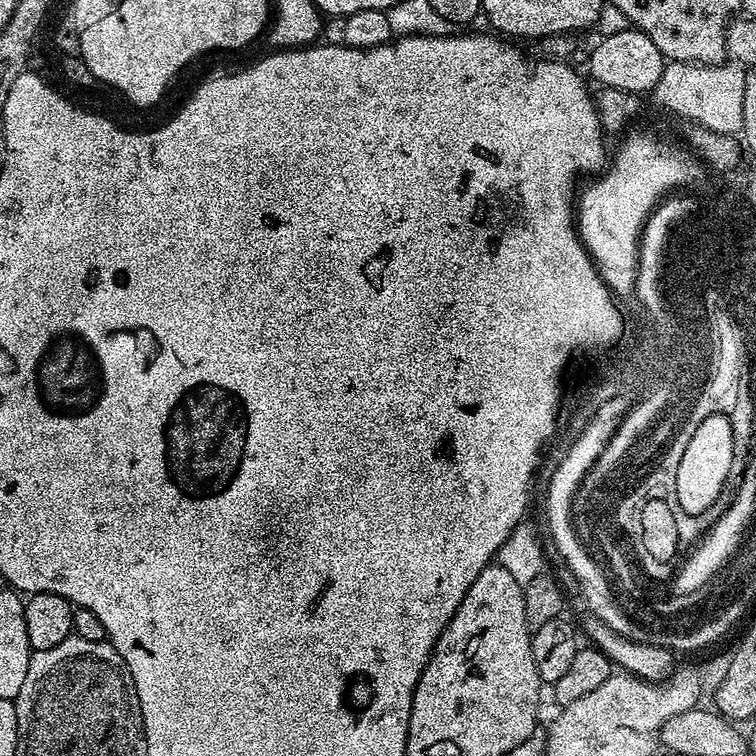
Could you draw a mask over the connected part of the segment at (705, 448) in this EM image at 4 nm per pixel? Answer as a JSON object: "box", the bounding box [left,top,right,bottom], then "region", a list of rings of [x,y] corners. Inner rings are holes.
{"box":[678,414,734,516],"region":[[[717,414],[706,418],[694,430],[694,438],[686,446],[686,454],[682,454],[682,463],[678,465],[678,504],[681,511],[688,511],[696,516],[699,512],[708,512],[721,498],[723,484],[734,472],[734,442],[732,421],[727,415]]]}

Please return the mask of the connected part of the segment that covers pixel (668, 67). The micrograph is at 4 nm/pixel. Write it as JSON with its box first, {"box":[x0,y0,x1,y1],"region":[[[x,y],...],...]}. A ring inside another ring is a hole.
{"box":[654,62,745,134],"region":[[[668,62],[664,65],[662,78],[656,83],[654,97],[664,108],[669,108],[678,116],[685,116],[688,122],[695,122],[710,131],[729,134],[739,133],[742,129],[742,100],[744,98],[745,69],[732,62],[718,64],[682,64]]]}

